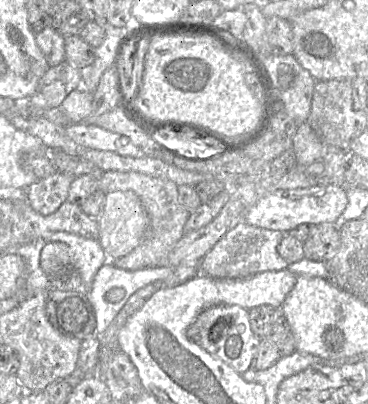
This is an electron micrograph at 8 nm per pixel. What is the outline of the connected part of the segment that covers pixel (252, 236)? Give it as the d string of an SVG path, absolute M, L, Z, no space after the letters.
M242 221L238 223L236 226L234 226L232 229L230 229L215 245L214 247L202 258L200 261L200 274L205 274L213 278L221 278L221 279L243 279L248 278L250 276L253 276L258 273L266 272L266 271L278 271L278 270L288 270L288 263L280 256L278 253L278 245L283 239L285 233L281 231L276 230L270 230L265 228L256 227L253 225L250 225L246 223L245 221Z

